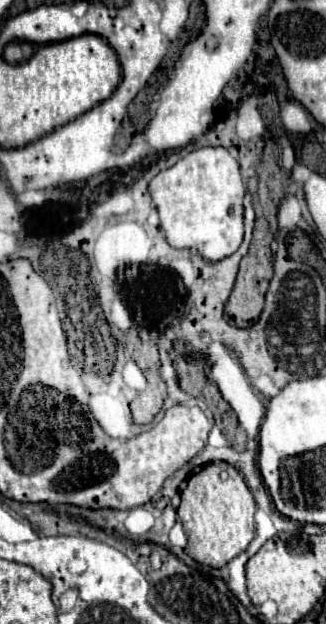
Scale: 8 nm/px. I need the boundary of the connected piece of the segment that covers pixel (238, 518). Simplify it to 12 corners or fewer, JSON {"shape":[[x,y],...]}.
{"shape":[[235,467],[189,477],[177,517],[187,555],[223,567],[253,539],[257,507]]}

